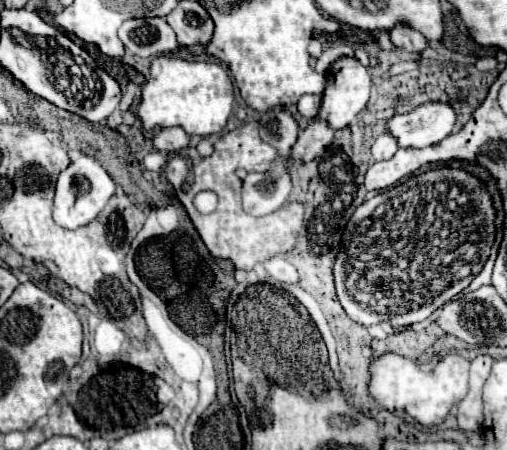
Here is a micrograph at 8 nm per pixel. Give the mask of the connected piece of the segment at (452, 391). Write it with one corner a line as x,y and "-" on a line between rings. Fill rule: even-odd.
384,353
374,357
370,365
368,395
388,411
404,411
426,427
442,425
454,405
458,405
468,393
470,361
458,353
450,353
440,359
430,371
424,371
416,361
398,353

